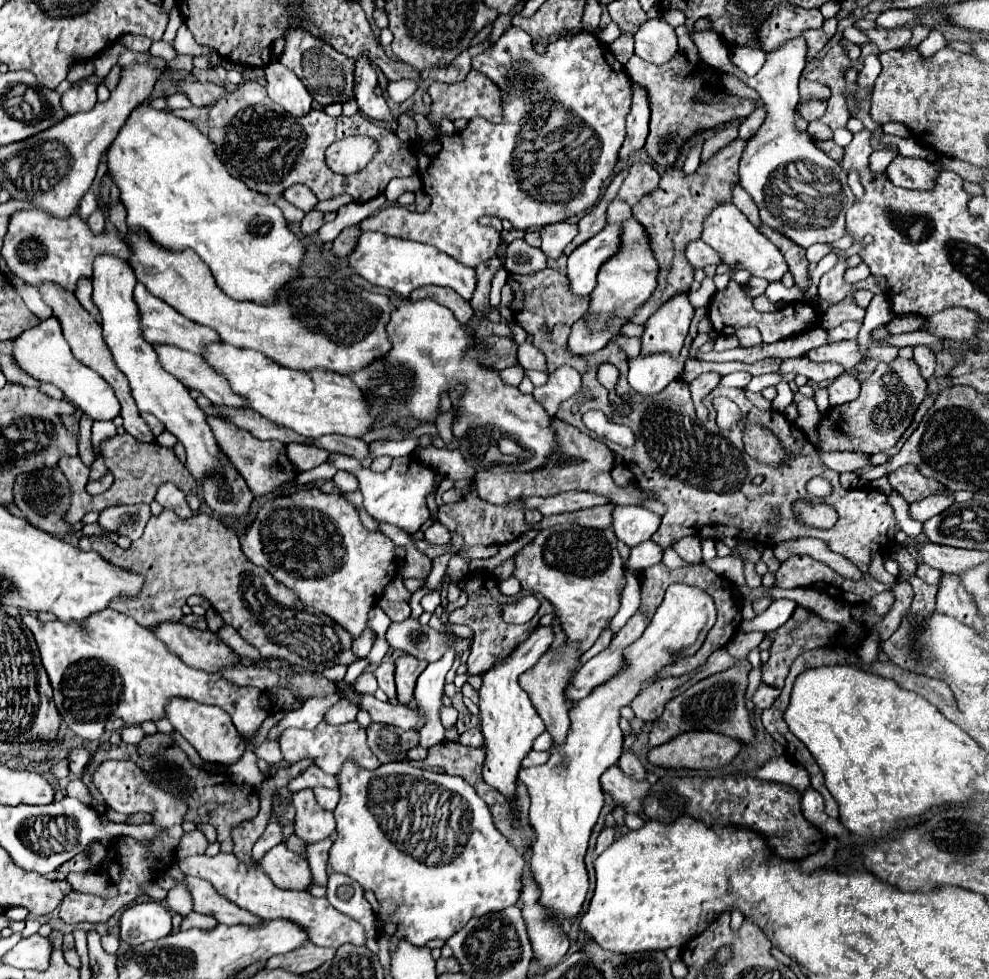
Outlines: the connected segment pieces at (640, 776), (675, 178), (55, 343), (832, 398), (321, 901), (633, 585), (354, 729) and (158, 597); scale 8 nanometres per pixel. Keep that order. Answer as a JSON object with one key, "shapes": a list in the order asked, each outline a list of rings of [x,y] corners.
{"shapes":[[[[625,750],[623,756],[619,758],[619,768],[625,776],[631,776],[633,780],[645,780],[645,768],[637,760],[637,756],[629,750]]],[[[741,138],[729,142],[707,162],[699,164],[699,168],[693,174],[685,174],[681,168],[671,166],[669,170],[663,172],[659,186],[649,194],[645,194],[633,206],[633,218],[647,230],[651,250],[659,262],[659,278],[657,278],[659,288],[657,292],[651,294],[649,302],[643,302],[641,308],[637,308],[637,314],[631,318],[633,324],[645,324],[647,318],[653,314],[653,310],[657,310],[665,300],[669,300],[681,290],[689,290],[693,282],[693,268],[683,256],[685,244],[689,240],[701,238],[703,222],[707,214],[713,212],[713,206],[719,206],[721,202],[731,200],[731,188],[739,184],[737,166],[745,146],[747,146],[747,140],[741,140]]],[[[51,316],[51,318],[43,320],[41,324],[37,324],[35,328],[25,330],[15,340],[13,354],[15,354],[15,360],[19,362],[19,366],[25,372],[29,372],[39,382],[51,382],[51,384],[59,386],[63,390],[63,394],[73,404],[77,404],[85,414],[89,414],[93,420],[113,420],[115,416],[119,416],[121,404],[119,404],[113,388],[101,376],[97,376],[93,370],[83,366],[71,354],[65,338],[61,334],[61,326],[59,326],[57,318]]],[[[843,372],[841,376],[837,376],[833,380],[833,384],[829,386],[829,402],[831,402],[831,406],[839,406],[843,402],[855,400],[859,396],[859,386],[861,386],[861,382],[851,372]]],[[[273,814],[269,824],[267,824],[267,830],[263,832],[263,836],[255,842],[253,846],[253,858],[249,864],[243,864],[239,862],[239,858],[235,854],[225,854],[225,852],[219,852],[217,856],[189,856],[185,860],[181,860],[181,872],[187,874],[187,876],[199,876],[203,880],[209,880],[217,892],[221,892],[225,898],[229,898],[233,904],[249,910],[251,914],[257,914],[259,918],[263,920],[273,920],[273,918],[285,918],[285,920],[291,920],[295,922],[297,926],[301,926],[309,940],[317,946],[329,946],[329,948],[339,948],[343,944],[355,944],[355,946],[363,946],[367,942],[367,936],[365,936],[365,930],[359,922],[355,922],[353,918],[337,912],[329,902],[327,898],[315,898],[311,896],[307,890],[281,890],[273,884],[273,880],[261,870],[259,862],[261,858],[273,848],[277,846],[281,840],[283,840],[283,834],[281,834],[281,826],[279,826],[279,816]]],[[[627,572],[627,586],[625,586],[625,590],[623,590],[623,600],[621,600],[621,610],[617,612],[617,616],[611,620],[611,632],[613,632],[613,636],[621,630],[621,626],[639,610],[639,606],[641,606],[641,586],[639,586],[639,580],[631,574],[631,572]]],[[[325,720],[315,728],[315,730],[299,730],[299,728],[289,728],[281,734],[281,752],[289,764],[295,764],[303,758],[313,760],[315,766],[319,766],[327,774],[339,774],[343,762],[347,760],[357,760],[357,766],[365,770],[375,770],[379,768],[379,760],[367,746],[367,734],[365,728],[361,728],[357,722],[347,722],[347,724],[327,724]]],[[[163,510],[159,516],[151,516],[143,536],[131,542],[127,550],[119,548],[107,536],[81,536],[79,548],[95,550],[111,564],[145,574],[145,588],[139,596],[117,598],[111,604],[111,608],[135,618],[145,628],[157,628],[161,622],[179,622],[187,598],[199,594],[205,596],[221,614],[223,622],[233,626],[261,656],[283,658],[289,664],[317,674],[329,666],[349,666],[359,660],[351,650],[353,636],[327,614],[305,606],[293,590],[281,586],[267,570],[253,562],[249,562],[247,576],[247,558],[241,552],[237,534],[231,526],[209,514],[199,512],[181,520],[173,510]]]]}

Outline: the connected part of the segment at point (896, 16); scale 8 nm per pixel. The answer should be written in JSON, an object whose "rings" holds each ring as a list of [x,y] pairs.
{"rings":[[[887,10],[877,16],[875,24],[877,24],[877,28],[899,28],[899,26],[911,22],[915,16],[917,16],[917,12],[913,12],[913,10],[901,10],[901,12]]]}

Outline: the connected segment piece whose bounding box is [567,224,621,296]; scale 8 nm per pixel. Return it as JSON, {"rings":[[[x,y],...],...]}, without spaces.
{"rings":[[[607,224],[599,234],[575,248],[567,260],[567,276],[571,280],[571,292],[587,296],[597,286],[597,272],[617,254],[621,246],[621,224]]]}

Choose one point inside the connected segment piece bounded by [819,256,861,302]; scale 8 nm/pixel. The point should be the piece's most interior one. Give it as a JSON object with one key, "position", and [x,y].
{"position":[833,287]}

